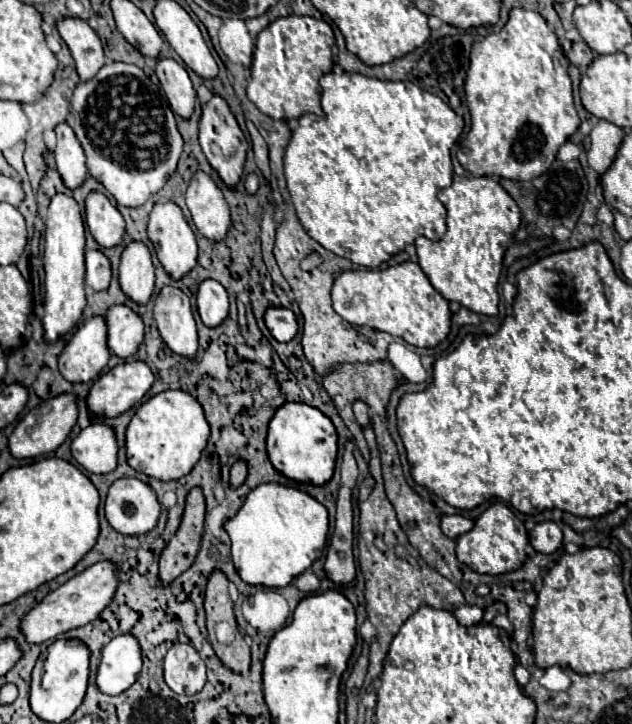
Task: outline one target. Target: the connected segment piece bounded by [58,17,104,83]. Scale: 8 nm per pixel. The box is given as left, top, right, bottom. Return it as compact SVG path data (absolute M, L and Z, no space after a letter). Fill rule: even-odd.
M68 17L58 21L58 31L74 57L80 81L84 83L90 77L94 77L98 69L104 65L104 51L98 35L88 25L88 21Z

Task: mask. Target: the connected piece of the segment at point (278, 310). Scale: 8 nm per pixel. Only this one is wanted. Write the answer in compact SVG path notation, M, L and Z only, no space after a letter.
M268 307L264 313L264 323L270 335L280 343L290 341L298 333L296 315L286 307Z

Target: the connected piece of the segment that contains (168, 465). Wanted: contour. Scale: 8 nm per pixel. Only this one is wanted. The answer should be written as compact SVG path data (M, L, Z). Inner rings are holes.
M162 391L144 401L126 427L126 461L148 477L176 481L192 471L210 437L210 425L204 419L202 405L186 391Z

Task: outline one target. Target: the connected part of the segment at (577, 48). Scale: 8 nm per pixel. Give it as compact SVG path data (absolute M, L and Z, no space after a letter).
M578 41L578 43L572 43L572 49L568 51L568 59L576 67L588 67L594 59L594 53L584 41Z

